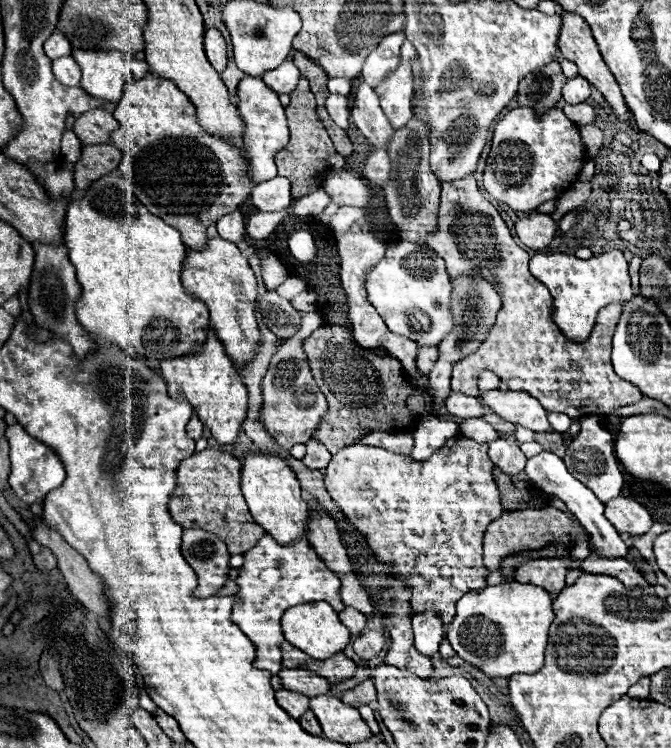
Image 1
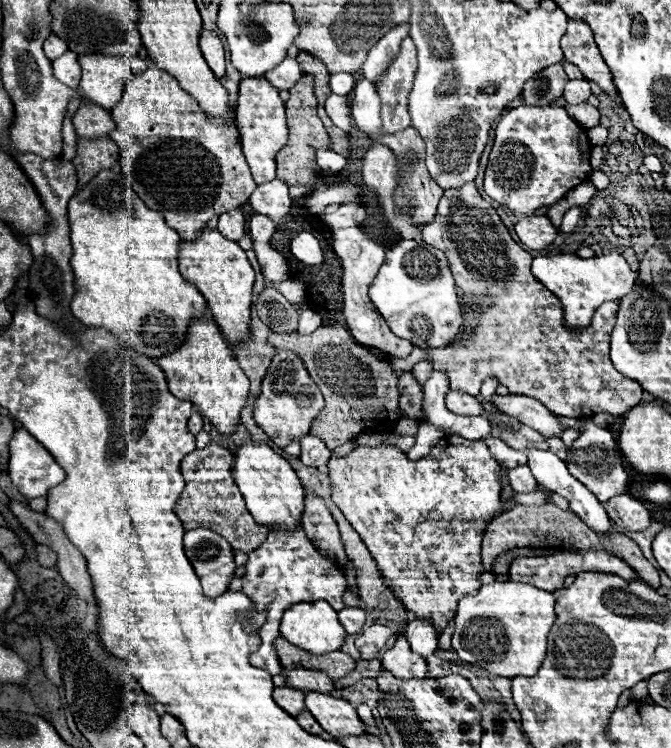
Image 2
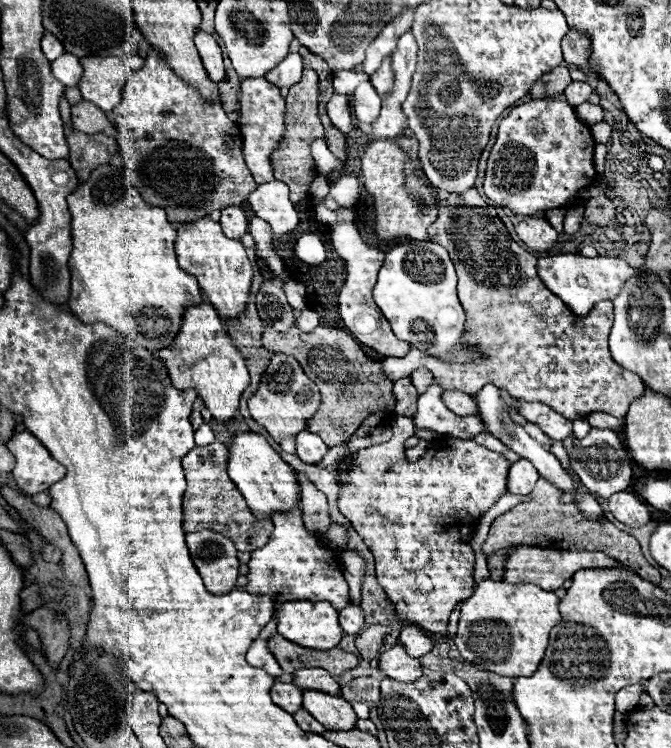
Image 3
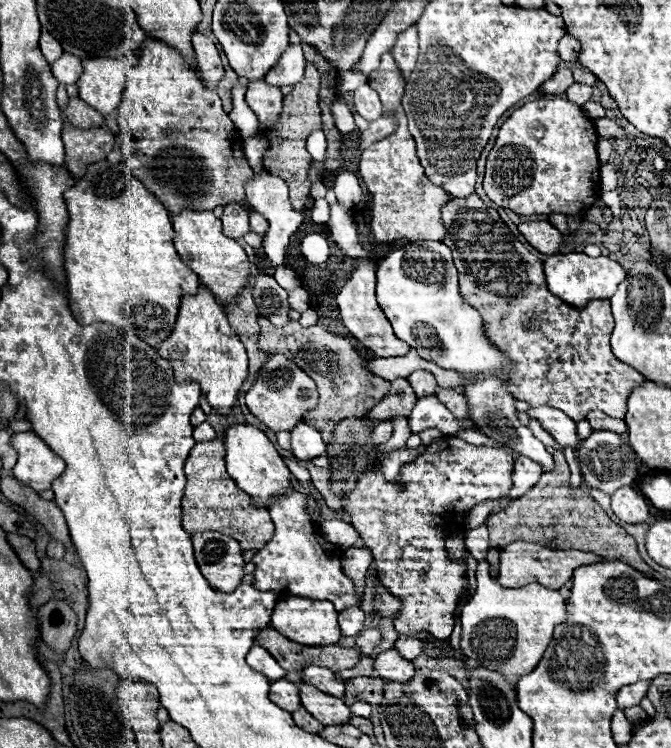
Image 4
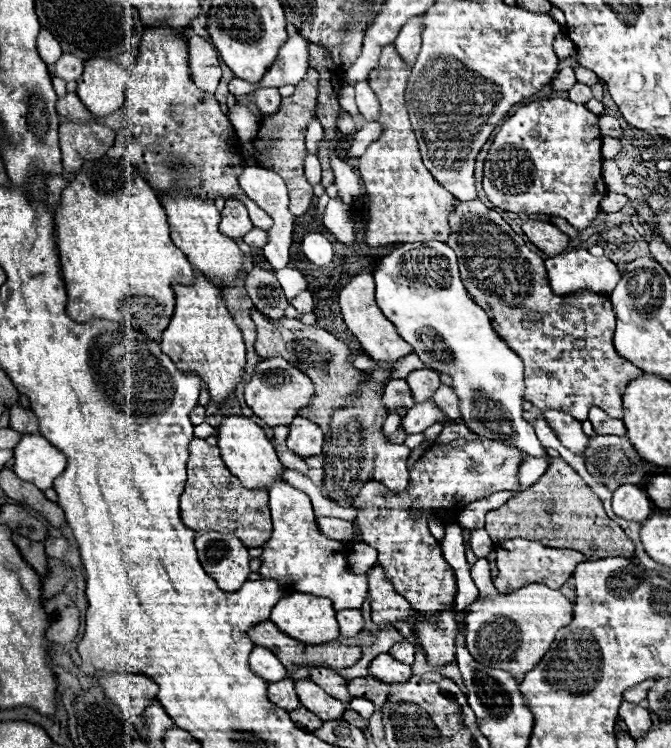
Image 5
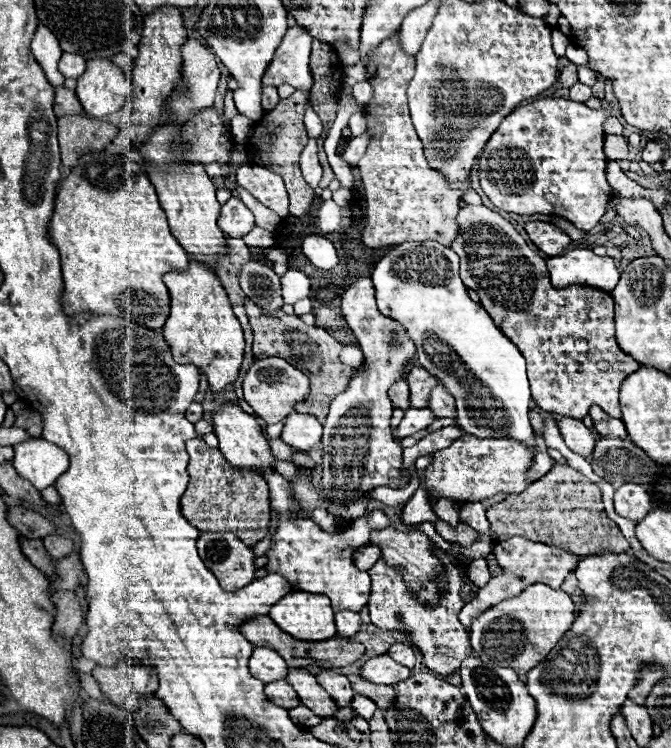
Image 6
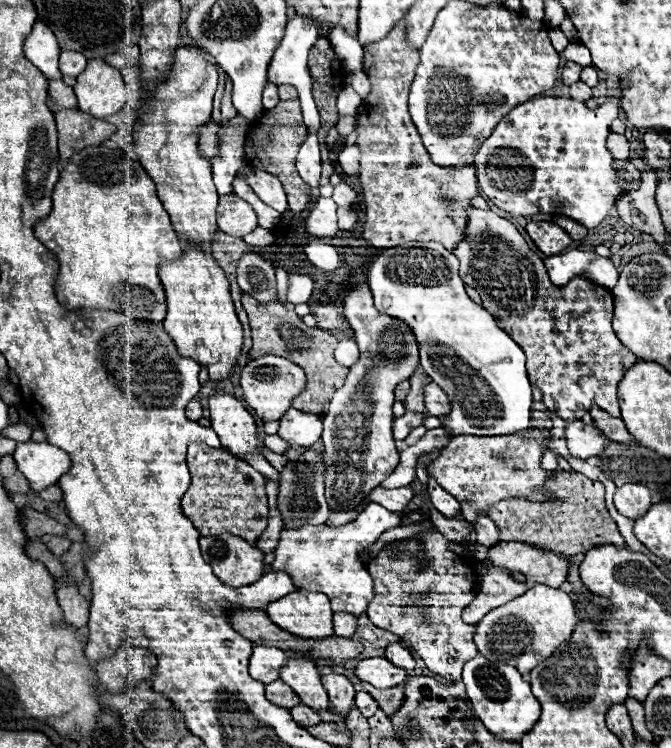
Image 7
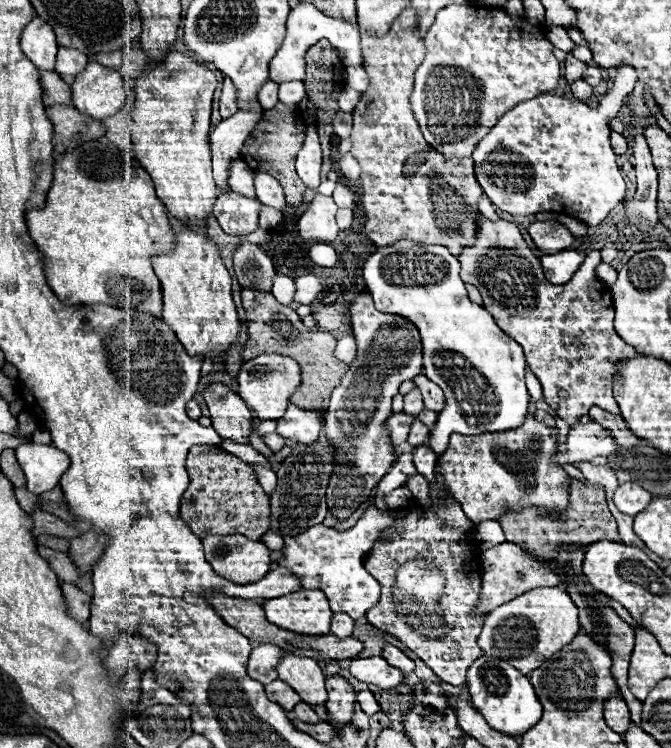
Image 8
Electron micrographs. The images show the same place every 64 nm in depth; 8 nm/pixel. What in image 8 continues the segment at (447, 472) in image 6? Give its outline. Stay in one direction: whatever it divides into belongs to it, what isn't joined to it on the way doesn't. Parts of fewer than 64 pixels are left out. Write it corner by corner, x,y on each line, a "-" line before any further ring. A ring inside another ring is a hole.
530,414
526,416
524,426
516,430
476,436
452,434
446,452
438,456
434,472
442,478
446,490
460,502
474,524
498,520
506,506
546,506
550,510
564,510
568,506
568,474
560,466
550,464
550,456
556,452
556,438
556,428
544,426

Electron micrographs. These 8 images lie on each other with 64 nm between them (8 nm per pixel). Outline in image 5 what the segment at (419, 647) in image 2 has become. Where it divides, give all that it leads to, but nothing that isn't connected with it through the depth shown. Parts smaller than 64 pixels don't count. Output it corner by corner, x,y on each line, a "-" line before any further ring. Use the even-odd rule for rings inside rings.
402,640
402,642
396,642
392,648
390,648
390,654
404,662
404,664
412,664
414,662
414,654
416,654
416,644
410,642
410,640

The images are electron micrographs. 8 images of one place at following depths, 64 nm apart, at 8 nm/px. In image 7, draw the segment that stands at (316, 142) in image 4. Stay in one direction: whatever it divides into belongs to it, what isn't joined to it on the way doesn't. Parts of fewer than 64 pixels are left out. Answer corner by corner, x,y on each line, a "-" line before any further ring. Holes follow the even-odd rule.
294,16
288,26
286,26
286,34
282,38
282,44
276,48
274,58
270,62
268,68
268,80
272,84
292,84
298,90
300,102
302,102
303,122
308,128
308,132
318,132
320,130
320,115
316,110
316,104
312,100
312,78
308,72
308,52
310,48
316,44
318,38
318,26
316,22
312,22
312,18
302,18
302,16

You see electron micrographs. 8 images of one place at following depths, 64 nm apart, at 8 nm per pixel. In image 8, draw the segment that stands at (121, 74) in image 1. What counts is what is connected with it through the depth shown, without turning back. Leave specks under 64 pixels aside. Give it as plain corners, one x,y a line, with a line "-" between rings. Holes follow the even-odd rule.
90,62
72,84
72,102
74,108
96,120
114,116
126,104
120,72
98,62

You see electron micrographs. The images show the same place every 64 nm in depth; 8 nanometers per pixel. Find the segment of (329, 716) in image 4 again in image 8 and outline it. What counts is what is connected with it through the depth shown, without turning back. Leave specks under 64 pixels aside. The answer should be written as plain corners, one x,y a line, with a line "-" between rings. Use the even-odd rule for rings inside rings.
284,654
278,664
278,676
282,682
290,684
300,694
302,702
310,706
326,704
324,674
316,664
316,660

